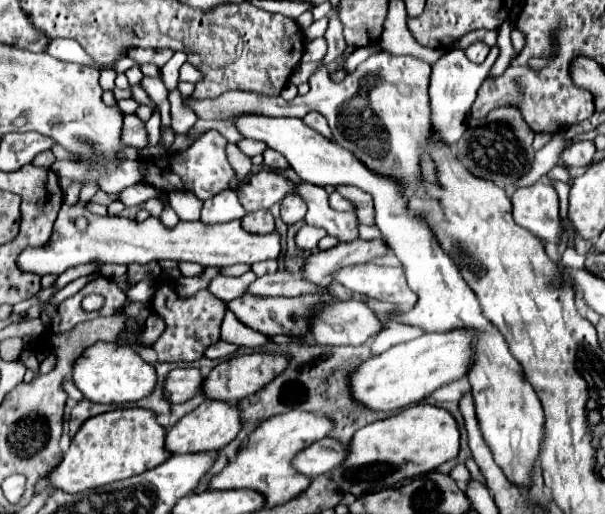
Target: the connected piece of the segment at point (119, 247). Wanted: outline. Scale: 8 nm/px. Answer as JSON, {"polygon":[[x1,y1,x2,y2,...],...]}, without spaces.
{"polygon":[[62,205,54,223,54,233,44,247,26,247,16,265,20,271,34,275,60,275,70,267,84,263,150,263,150,261,194,261,204,267,228,267,234,263,256,263,278,259,280,235,252,235,240,227,240,221,204,225,202,221,180,221,176,227,166,227,158,217,148,217,138,223,126,217,100,217,86,211,82,205]]}

